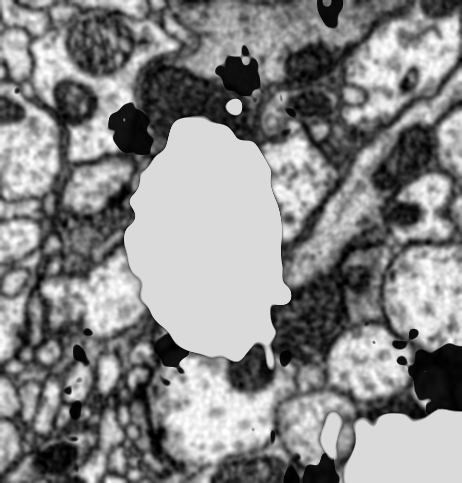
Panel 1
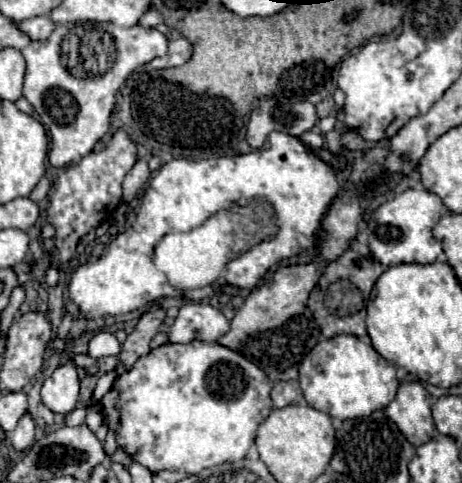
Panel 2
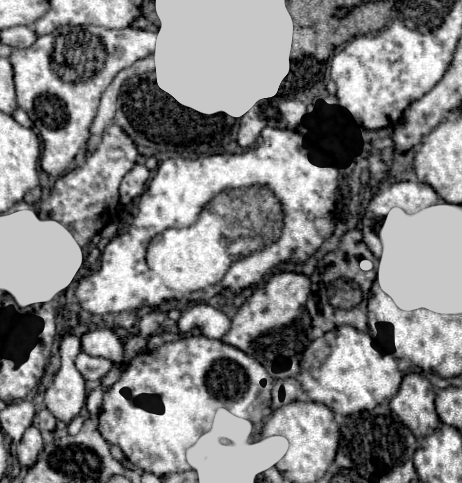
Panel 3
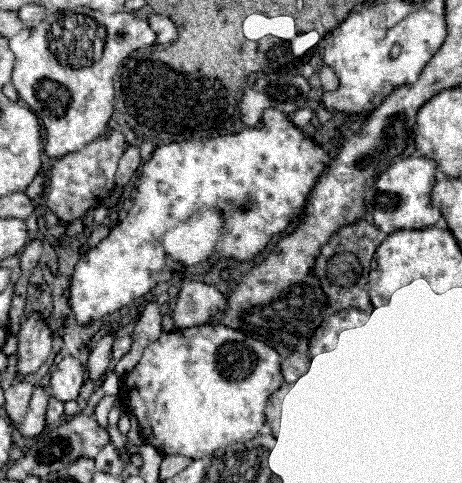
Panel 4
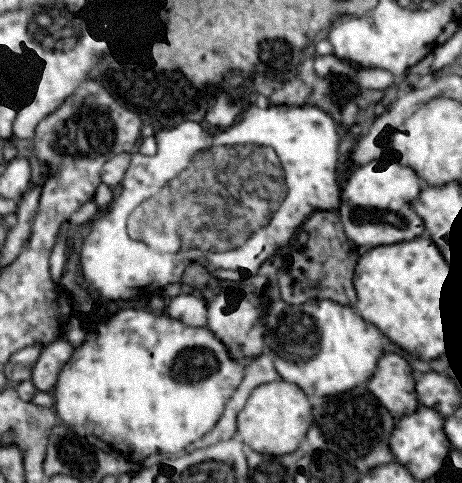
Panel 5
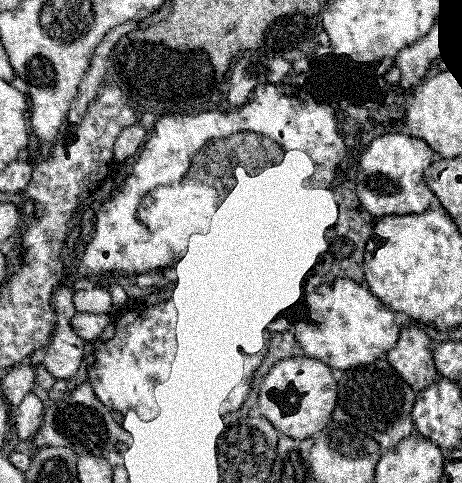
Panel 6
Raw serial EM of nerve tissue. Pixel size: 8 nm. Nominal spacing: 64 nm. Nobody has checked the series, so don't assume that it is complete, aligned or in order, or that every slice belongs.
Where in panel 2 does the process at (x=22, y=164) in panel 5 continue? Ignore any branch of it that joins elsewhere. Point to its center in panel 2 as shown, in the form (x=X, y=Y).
(x=22, y=213)

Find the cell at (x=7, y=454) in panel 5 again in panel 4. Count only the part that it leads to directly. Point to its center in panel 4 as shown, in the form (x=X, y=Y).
(x=33, y=427)

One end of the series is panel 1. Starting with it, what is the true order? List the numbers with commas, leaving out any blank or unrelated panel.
1, 4, 2, 3, 6, 5

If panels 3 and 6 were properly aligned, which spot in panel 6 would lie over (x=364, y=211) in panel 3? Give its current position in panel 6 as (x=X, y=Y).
(x=358, y=164)

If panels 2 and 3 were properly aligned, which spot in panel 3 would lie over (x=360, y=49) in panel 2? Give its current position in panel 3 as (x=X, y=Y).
(x=351, y=43)

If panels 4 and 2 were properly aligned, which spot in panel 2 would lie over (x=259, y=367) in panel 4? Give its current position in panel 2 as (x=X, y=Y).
(x=252, y=390)

